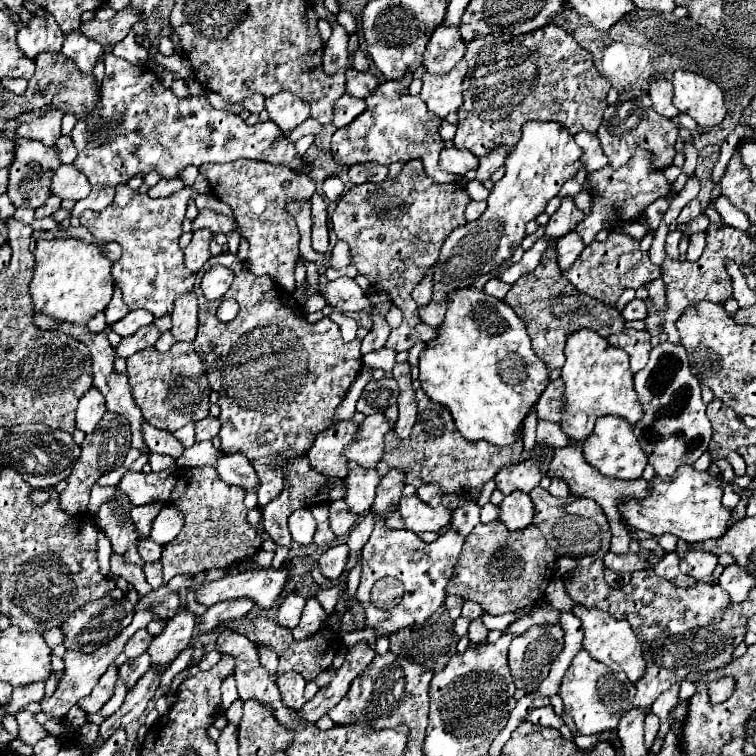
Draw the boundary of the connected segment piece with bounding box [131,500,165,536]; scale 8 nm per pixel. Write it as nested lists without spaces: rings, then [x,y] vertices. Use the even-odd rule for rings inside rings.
[[[155,500],[155,502],[143,504],[143,506],[135,506],[135,508],[131,510],[131,518],[133,518],[133,522],[137,524],[139,536],[149,536],[151,522],[153,522],[153,518],[157,516],[157,512],[159,512],[163,506],[165,506],[165,502]]]

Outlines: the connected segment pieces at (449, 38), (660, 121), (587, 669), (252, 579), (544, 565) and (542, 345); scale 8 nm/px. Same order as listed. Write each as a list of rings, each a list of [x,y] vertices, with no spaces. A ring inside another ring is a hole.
[[[439,24],[427,42],[423,66],[429,74],[445,74],[463,58],[463,52],[465,42],[459,36],[457,26]]]
[[[645,90],[635,92],[633,98],[629,100],[617,100],[615,104],[611,104],[605,114],[603,114],[603,122],[597,130],[597,136],[601,140],[603,152],[607,154],[611,166],[619,168],[619,164],[625,164],[635,148],[643,148],[647,152],[653,154],[653,158],[657,160],[655,168],[667,168],[673,164],[673,156],[675,156],[675,142],[679,138],[679,128],[675,126],[673,120],[663,118],[659,114],[655,114],[655,110],[651,108],[651,100],[649,94]]]
[[[579,650],[563,676],[559,696],[565,704],[565,714],[573,718],[577,730],[581,734],[597,734],[617,728],[619,720],[631,708],[635,684],[631,684],[623,672],[613,672],[609,666],[593,660],[587,650]]]
[[[253,570],[233,572],[221,580],[197,582],[193,586],[195,600],[205,606],[213,606],[231,598],[251,598],[261,608],[275,606],[275,598],[281,594],[287,580],[285,570]]]
[[[497,520],[489,524],[477,524],[465,538],[457,574],[449,582],[447,592],[479,602],[489,614],[515,612],[517,608],[525,608],[527,604],[543,600],[549,572],[553,572],[555,560],[555,552],[547,548],[539,528],[533,524],[515,532],[507,530]]]
[[[547,248],[545,256],[541,258],[541,264],[533,272],[523,274],[511,286],[503,302],[509,304],[515,314],[525,322],[533,342],[533,350],[545,362],[549,372],[559,370],[563,366],[565,340],[575,330],[591,328],[599,336],[607,338],[609,334],[617,334],[625,329],[626,321],[615,306],[605,306],[603,302],[579,292],[567,278],[563,278],[555,260],[555,248]]]

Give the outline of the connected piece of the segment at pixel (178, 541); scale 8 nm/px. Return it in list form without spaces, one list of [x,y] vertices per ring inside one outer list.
[[[213,466],[177,470],[177,484],[167,504],[175,506],[183,514],[185,524],[183,524],[181,534],[163,546],[161,564],[163,564],[165,582],[169,582],[177,574],[197,574],[211,568],[229,568],[233,564],[243,562],[247,556],[253,556],[261,548],[261,538],[255,534],[255,528],[247,522],[247,508],[243,504],[243,498],[245,498],[243,488],[225,484]]]

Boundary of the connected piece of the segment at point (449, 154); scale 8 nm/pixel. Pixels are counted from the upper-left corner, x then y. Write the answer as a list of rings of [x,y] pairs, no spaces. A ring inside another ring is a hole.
[[[445,148],[443,156],[439,160],[439,166],[447,172],[455,172],[465,176],[469,170],[477,170],[479,168],[479,160],[467,152],[467,150],[457,150],[457,148]]]

